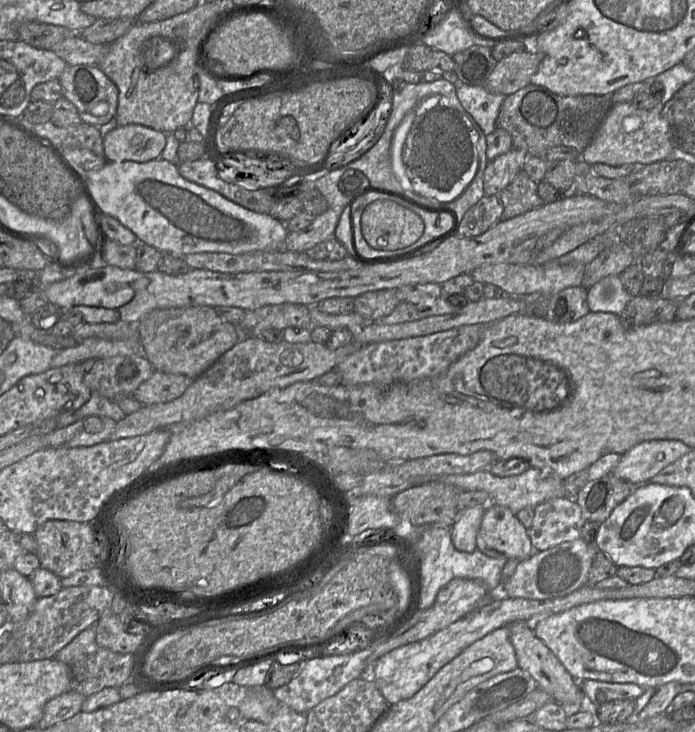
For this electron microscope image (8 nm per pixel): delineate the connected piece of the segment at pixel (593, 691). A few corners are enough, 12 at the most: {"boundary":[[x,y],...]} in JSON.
{"boundary":[[579,683],[592,710],[604,703],[635,701],[644,692],[633,683]]}

